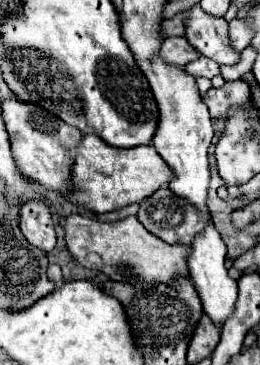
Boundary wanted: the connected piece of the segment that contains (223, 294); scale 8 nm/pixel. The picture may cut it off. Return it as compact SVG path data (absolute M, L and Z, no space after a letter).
M209 223L205 227L205 231L193 241L193 251L189 255L189 273L191 273L191 279L193 279L193 285L201 297L201 303L203 303L203 311L215 321L215 323L223 323L231 313L233 313L233 307L235 307L235 301L237 301L237 281L229 277L227 273L227 267L225 267L225 255L227 255L227 247L221 239L221 235L217 233L215 225Z

